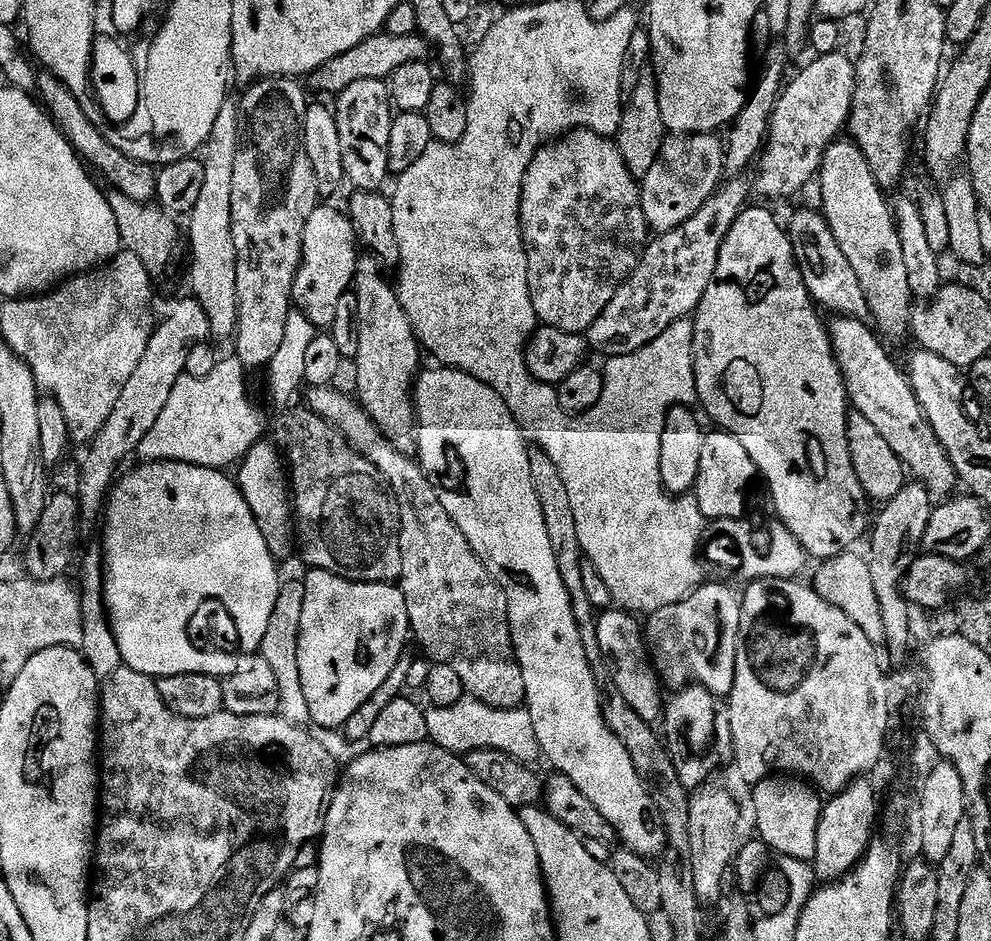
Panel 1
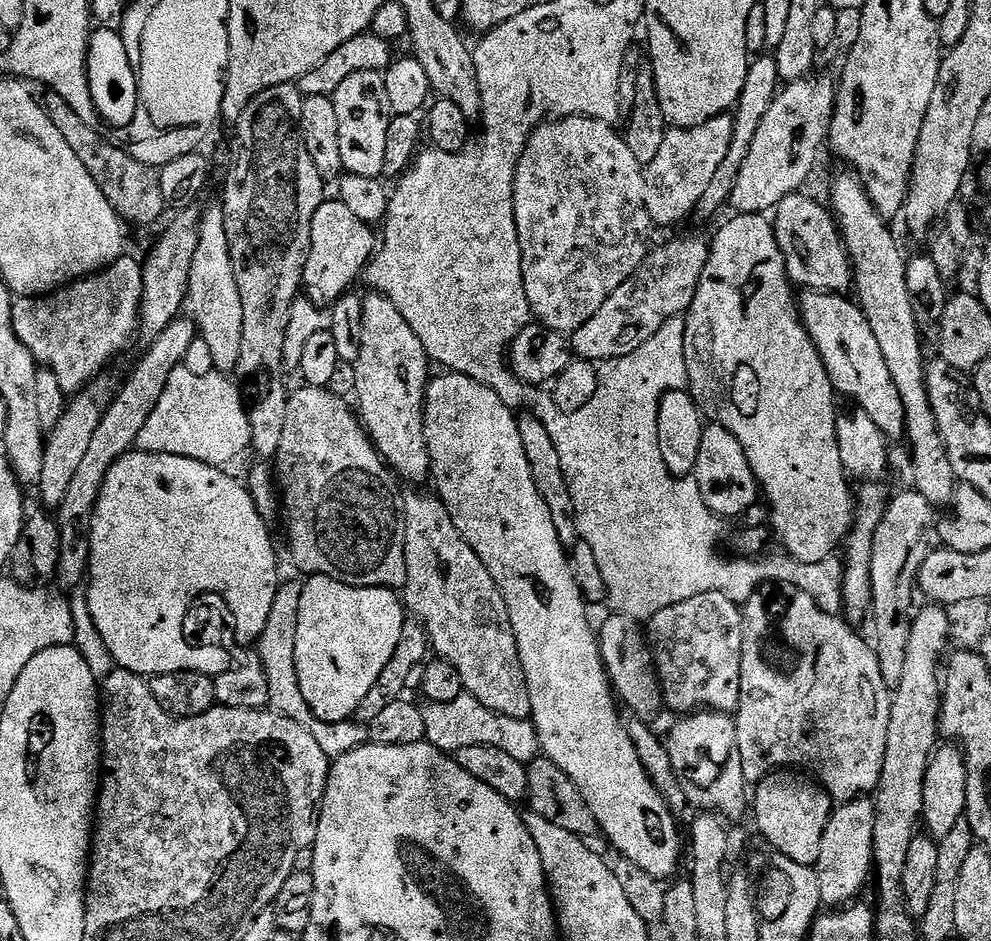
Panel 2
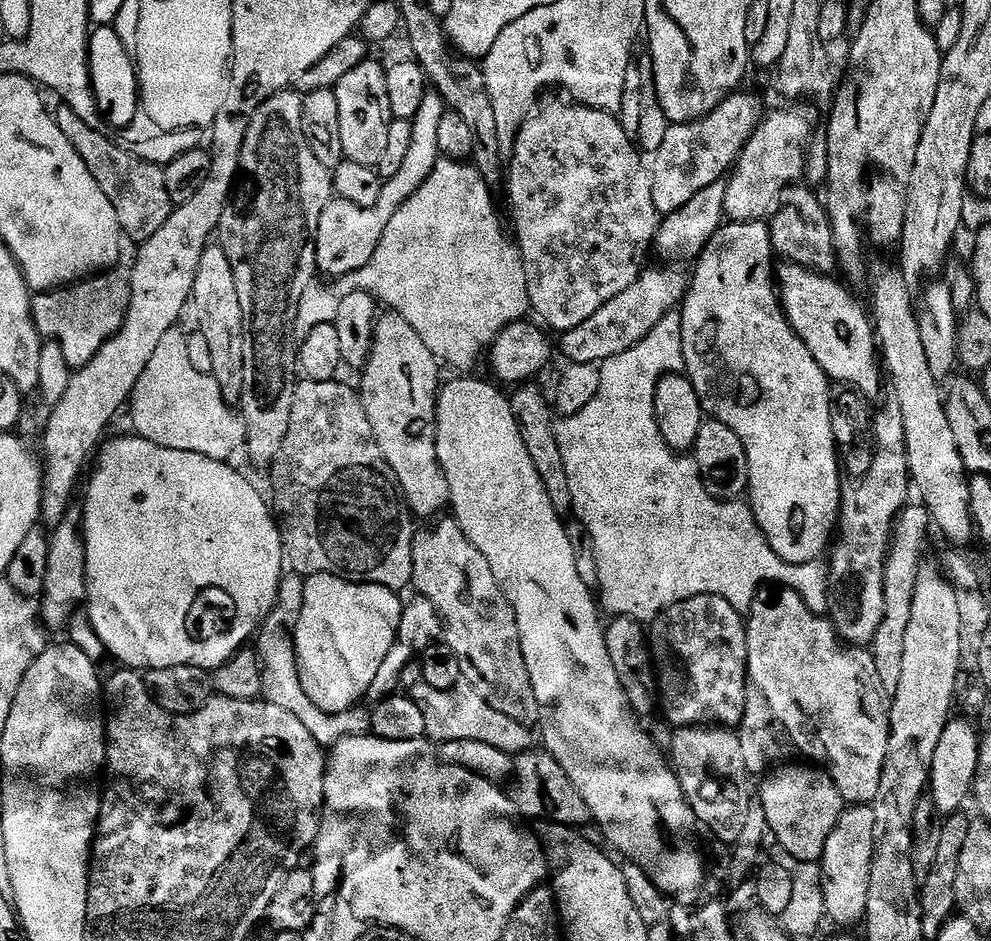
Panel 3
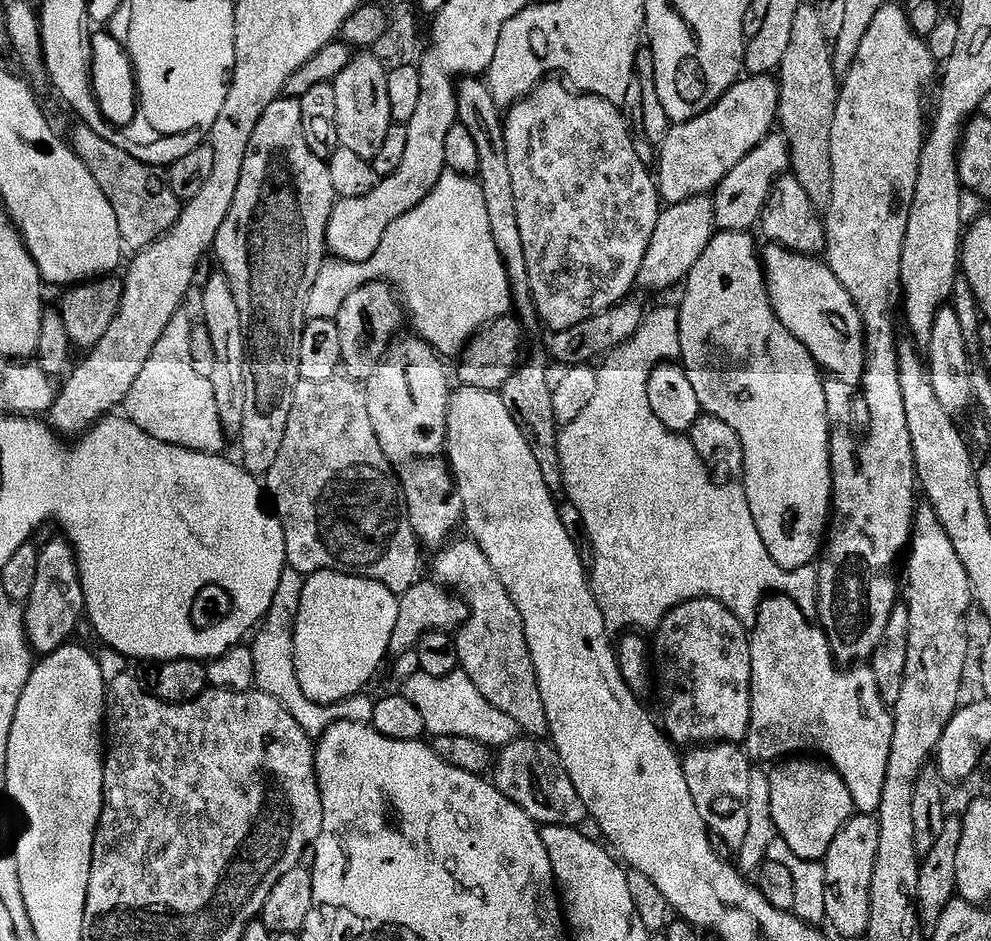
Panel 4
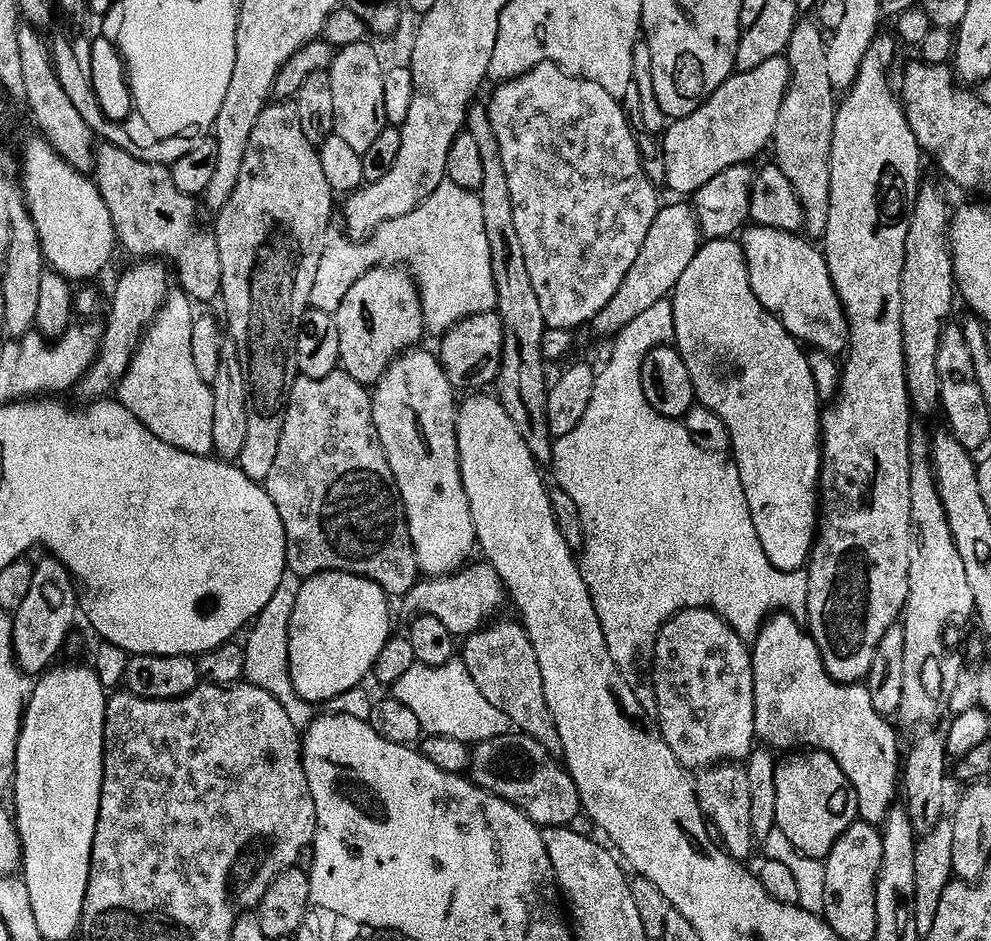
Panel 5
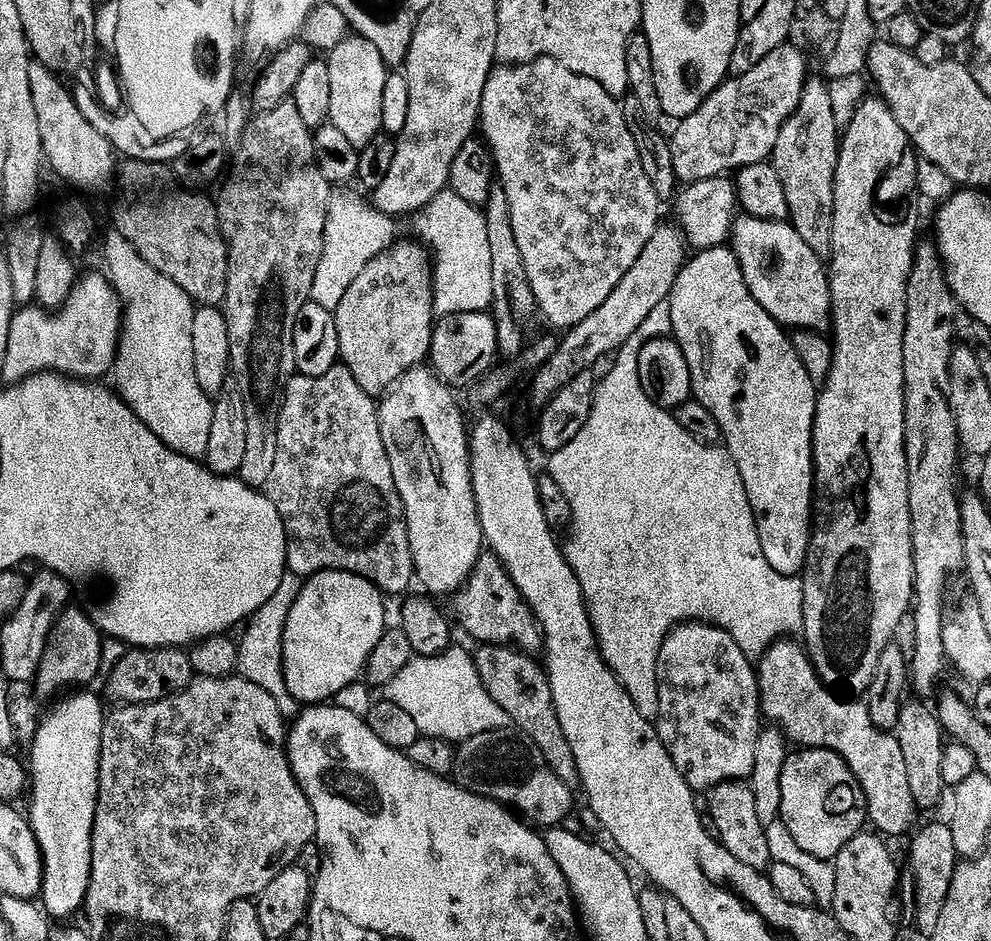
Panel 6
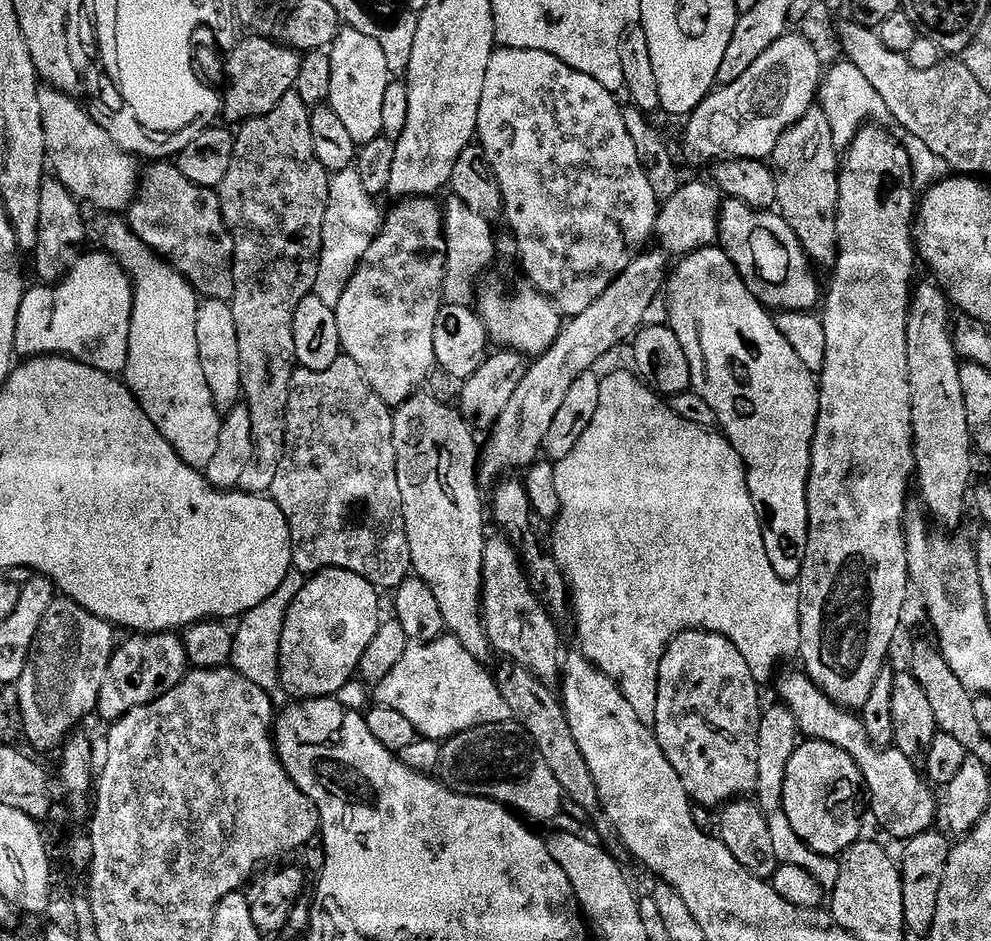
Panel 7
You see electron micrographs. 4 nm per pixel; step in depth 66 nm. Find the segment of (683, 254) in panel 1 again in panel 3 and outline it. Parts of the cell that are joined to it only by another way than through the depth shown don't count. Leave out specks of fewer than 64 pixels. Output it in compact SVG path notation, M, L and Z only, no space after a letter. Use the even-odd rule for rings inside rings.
M660 266L641 272L618 298L610 298L602 310L598 310L591 318L586 318L582 326L574 326L574 330L563 333L558 340L558 348L564 351L565 361L574 364L601 365L604 360L630 350L640 340L645 339L658 322L668 312L677 311L681 307L684 295L688 293L690 276L680 266Z

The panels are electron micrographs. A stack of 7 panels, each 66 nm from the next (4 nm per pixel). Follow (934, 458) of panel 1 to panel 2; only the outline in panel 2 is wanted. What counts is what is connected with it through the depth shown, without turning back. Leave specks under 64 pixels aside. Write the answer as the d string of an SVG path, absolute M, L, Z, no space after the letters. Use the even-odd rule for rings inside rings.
M808 290L803 295L798 300L800 318L826 366L832 387L841 397L849 396L889 441L903 437L906 432L904 402L859 303L855 299L847 300L847 295L838 292Z

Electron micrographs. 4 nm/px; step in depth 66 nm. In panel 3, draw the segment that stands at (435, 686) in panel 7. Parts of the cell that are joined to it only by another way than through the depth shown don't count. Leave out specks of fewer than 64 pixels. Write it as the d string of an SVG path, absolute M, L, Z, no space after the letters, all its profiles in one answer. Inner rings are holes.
M422 682L410 690L410 695L426 721L425 735L430 740L436 740L435 743L477 739L511 754L527 752L533 747L533 729L529 725L514 722L514 718L506 718L502 710L494 710L467 682L461 682L448 690L435 690L434 687Z

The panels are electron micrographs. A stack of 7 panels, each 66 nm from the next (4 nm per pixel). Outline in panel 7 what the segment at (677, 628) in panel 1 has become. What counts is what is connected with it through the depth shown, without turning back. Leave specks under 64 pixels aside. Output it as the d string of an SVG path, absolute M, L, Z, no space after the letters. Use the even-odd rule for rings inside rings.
M699 630L683 632L678 634L678 638L674 638L668 649L664 651L662 666L658 666L658 710L654 725L656 741L658 746L662 746L662 754L666 754L670 766L674 766L674 770L678 770L678 778L682 778L682 786L686 786L689 798L697 805L705 804L706 807L716 810L733 800L748 798L755 793L758 786L758 730L762 715L760 692L762 692L761 685L756 683L754 674L750 674L750 666L746 666L746 658L742 658L738 646L734 646L734 642L722 638L722 634Z

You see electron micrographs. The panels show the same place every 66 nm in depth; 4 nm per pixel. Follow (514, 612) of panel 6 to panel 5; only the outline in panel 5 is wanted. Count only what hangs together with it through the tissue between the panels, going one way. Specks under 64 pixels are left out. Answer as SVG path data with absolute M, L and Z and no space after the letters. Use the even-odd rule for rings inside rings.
M487 562L469 563L450 576L421 579L402 597L404 612L408 618L433 616L442 626L451 628L453 636L467 638L480 631L489 622L495 621L506 604L506 589L502 578Z

